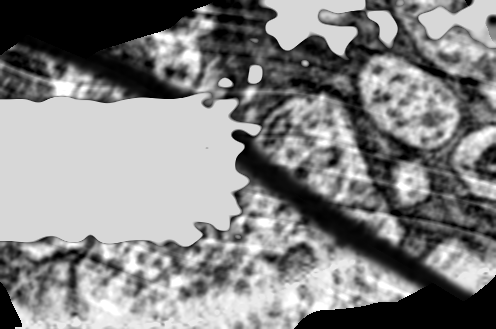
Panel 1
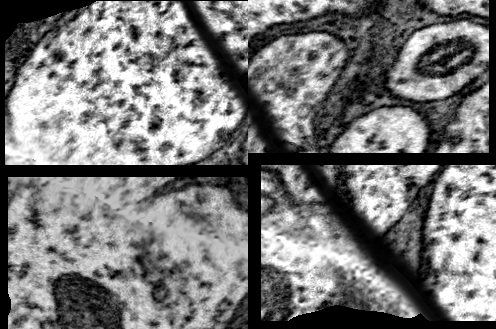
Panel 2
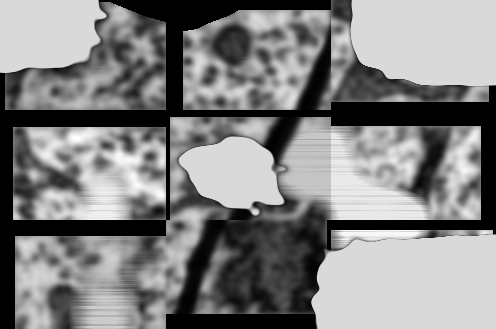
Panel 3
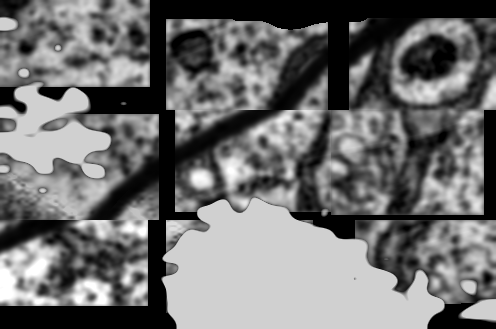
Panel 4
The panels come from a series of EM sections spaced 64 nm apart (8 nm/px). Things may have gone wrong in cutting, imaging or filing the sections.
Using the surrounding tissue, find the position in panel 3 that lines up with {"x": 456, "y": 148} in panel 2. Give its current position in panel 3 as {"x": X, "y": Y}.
{"x": 462, "y": 158}

